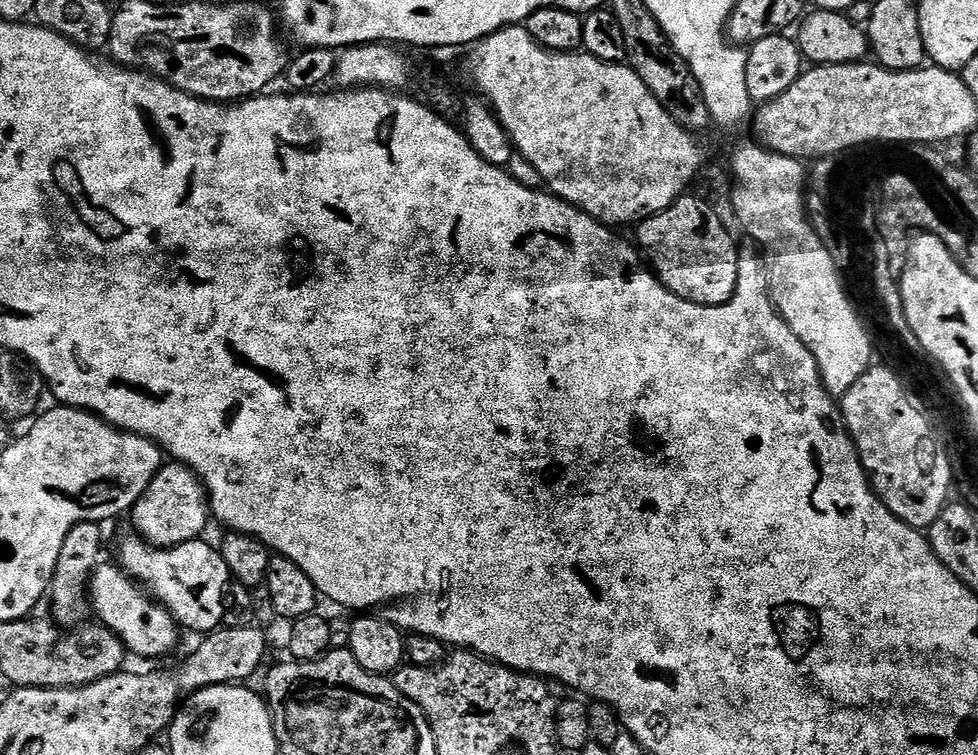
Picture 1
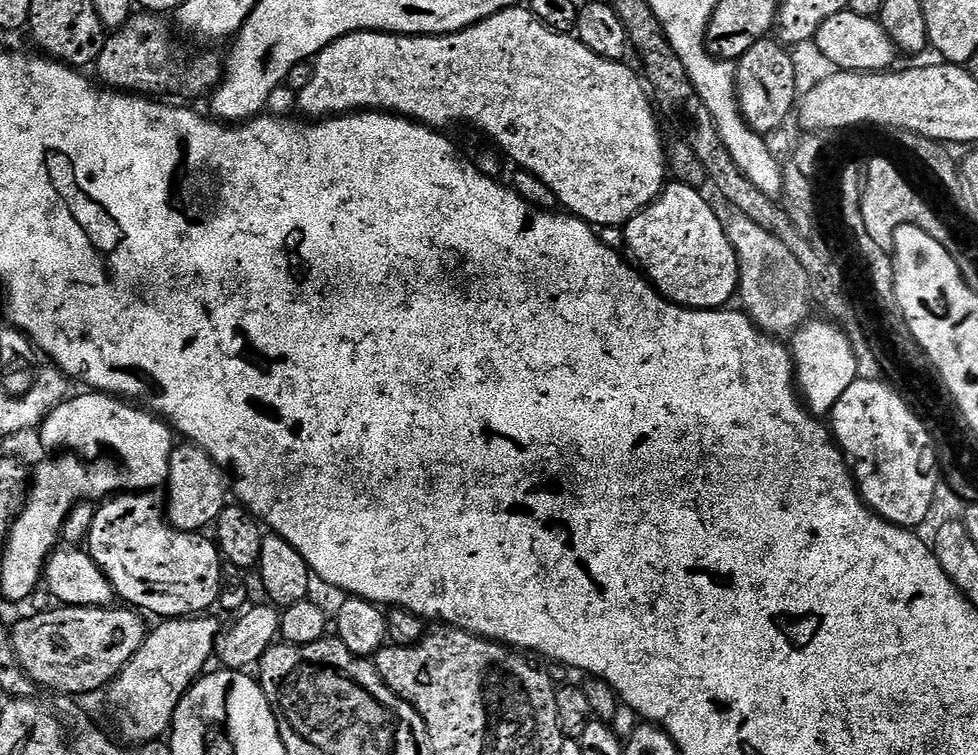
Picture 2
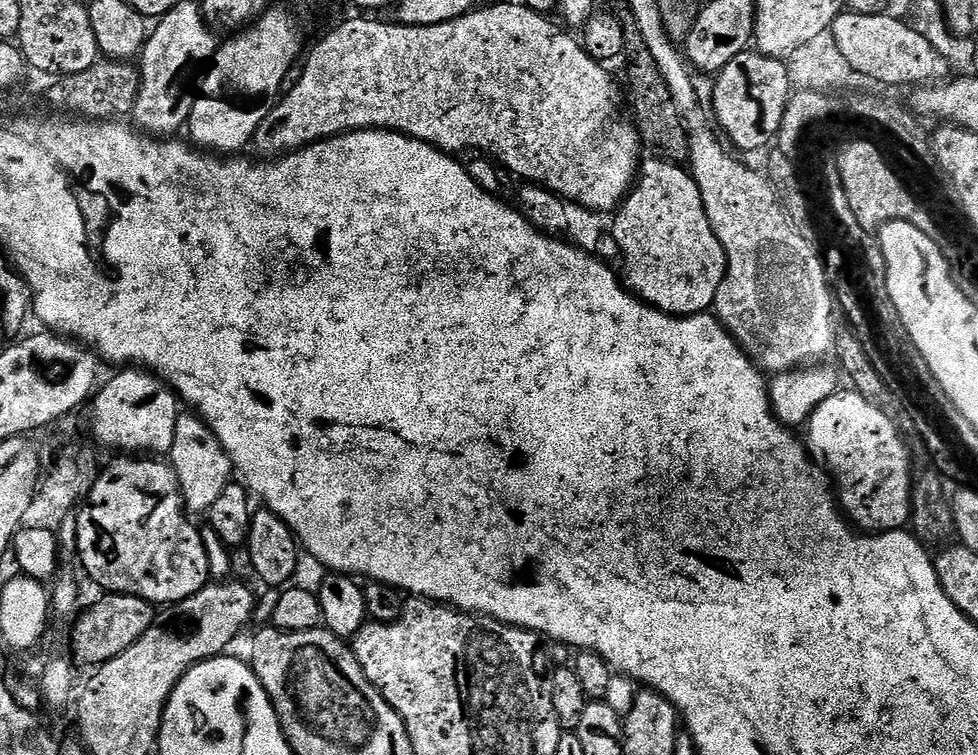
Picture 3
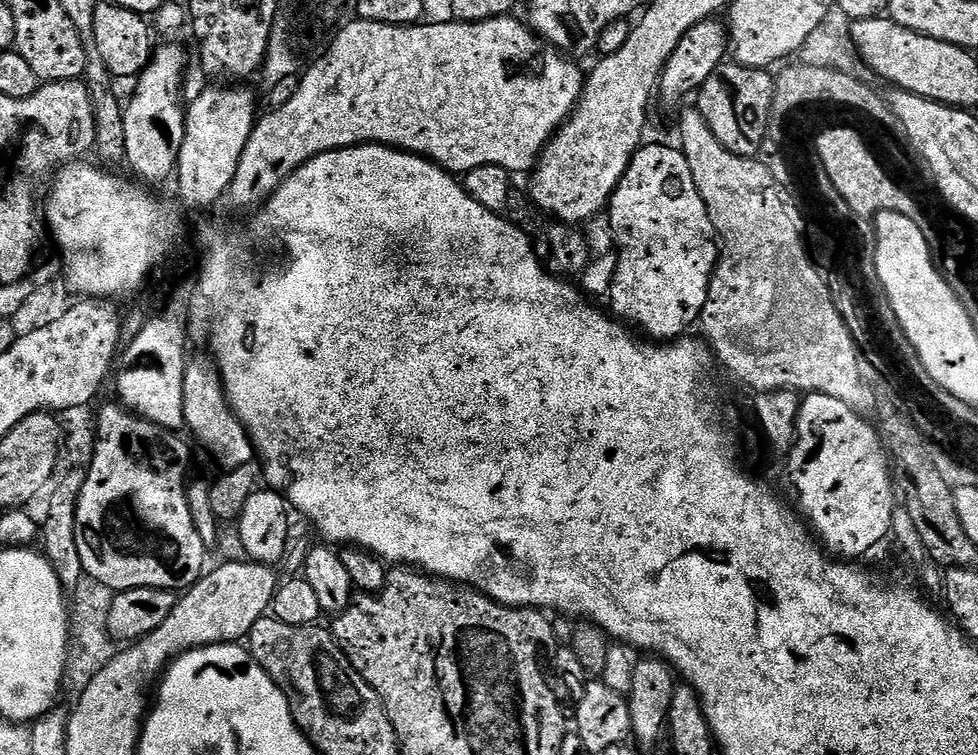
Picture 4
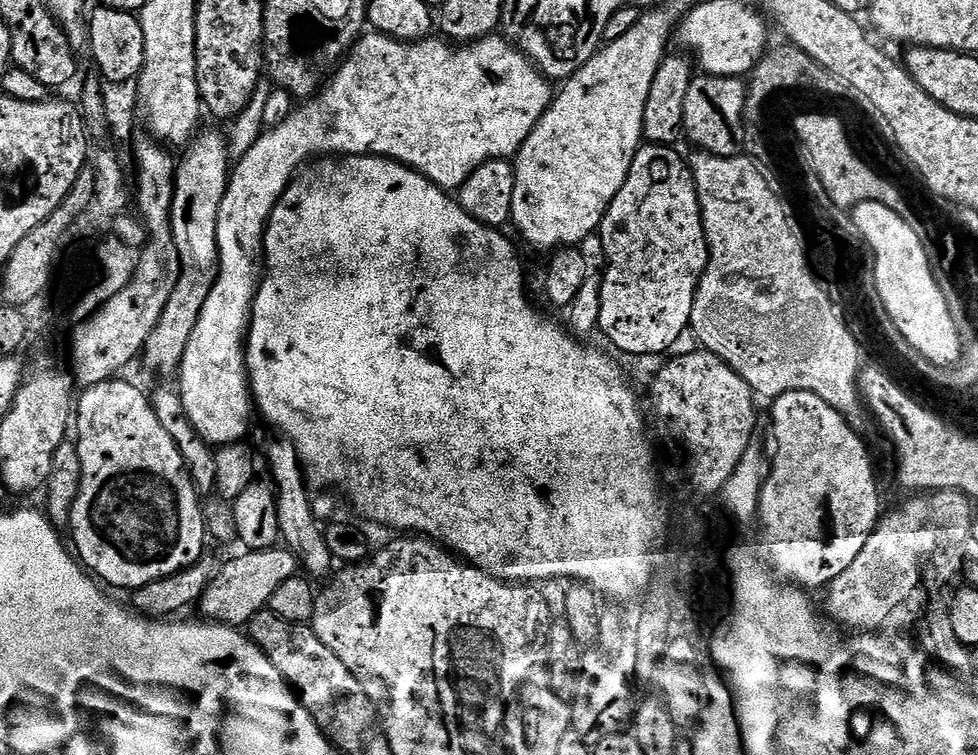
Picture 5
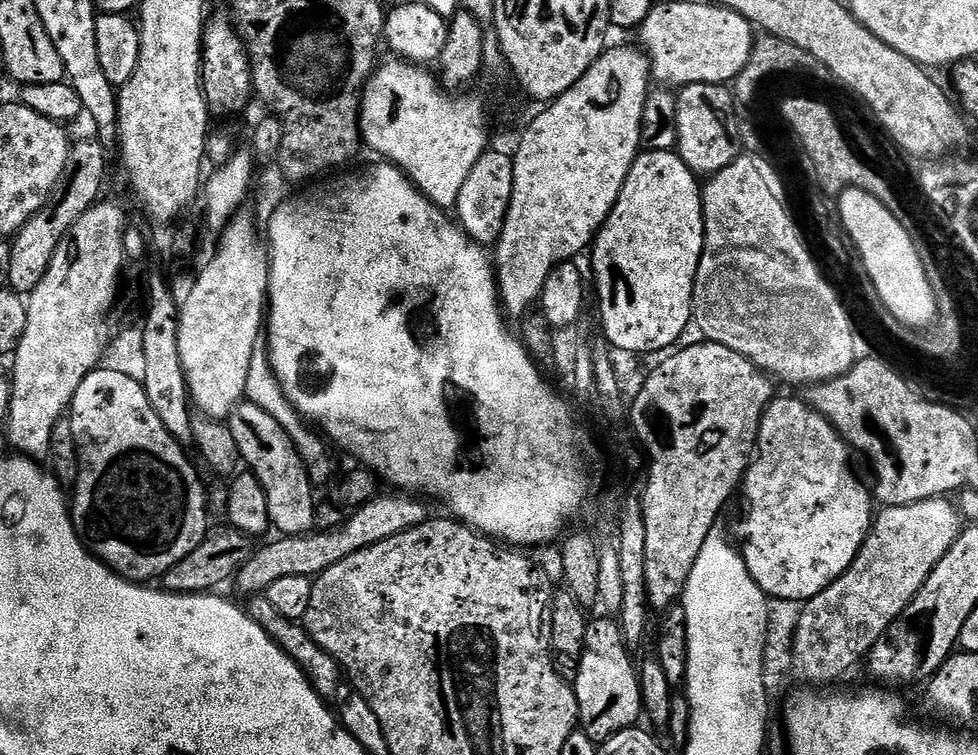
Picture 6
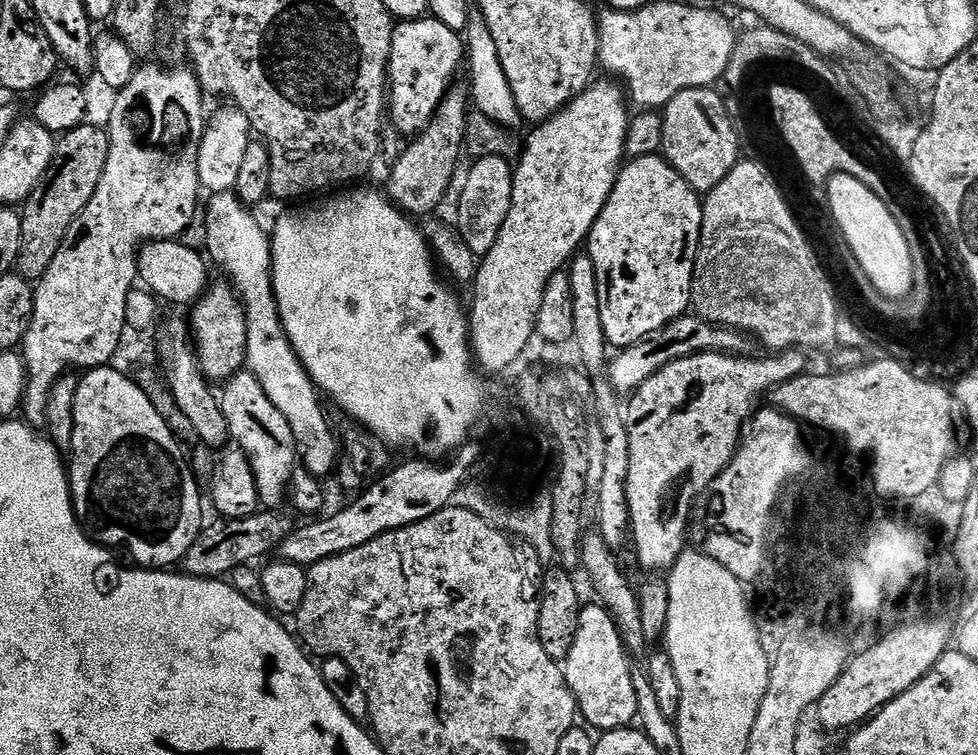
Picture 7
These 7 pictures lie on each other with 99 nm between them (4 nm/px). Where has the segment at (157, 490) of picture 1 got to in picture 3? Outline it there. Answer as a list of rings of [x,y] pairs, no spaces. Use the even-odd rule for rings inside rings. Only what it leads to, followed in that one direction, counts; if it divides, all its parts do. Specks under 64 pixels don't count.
[[[192,410],[181,411],[174,430],[174,446],[170,453],[170,463],[180,483],[180,494],[184,498],[185,509],[189,513],[207,514],[222,498],[222,490],[233,483],[234,467],[232,460],[218,442],[218,438],[208,428],[208,423],[200,419]]]

